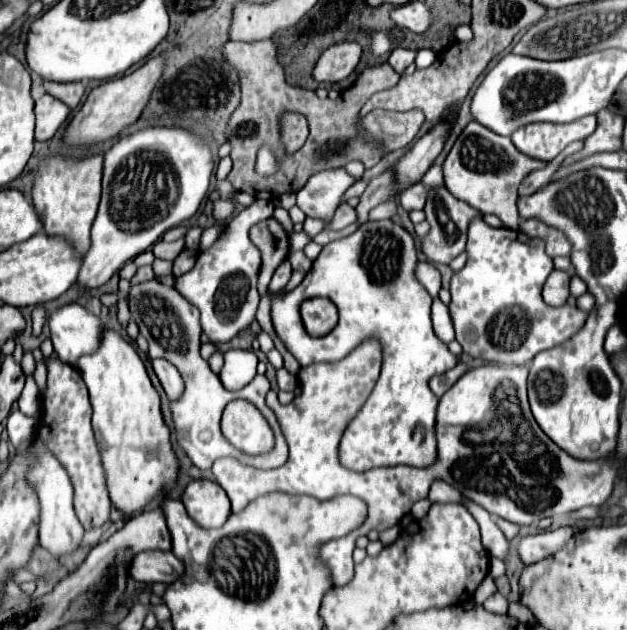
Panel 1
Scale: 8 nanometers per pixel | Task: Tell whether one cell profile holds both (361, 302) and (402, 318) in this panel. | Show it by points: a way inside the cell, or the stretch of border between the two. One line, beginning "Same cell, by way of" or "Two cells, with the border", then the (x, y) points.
Same cell, by way of (383, 308)

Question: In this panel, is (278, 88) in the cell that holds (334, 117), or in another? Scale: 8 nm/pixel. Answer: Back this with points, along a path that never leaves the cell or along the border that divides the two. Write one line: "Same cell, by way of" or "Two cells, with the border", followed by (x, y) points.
Same cell, by way of (291, 105)

